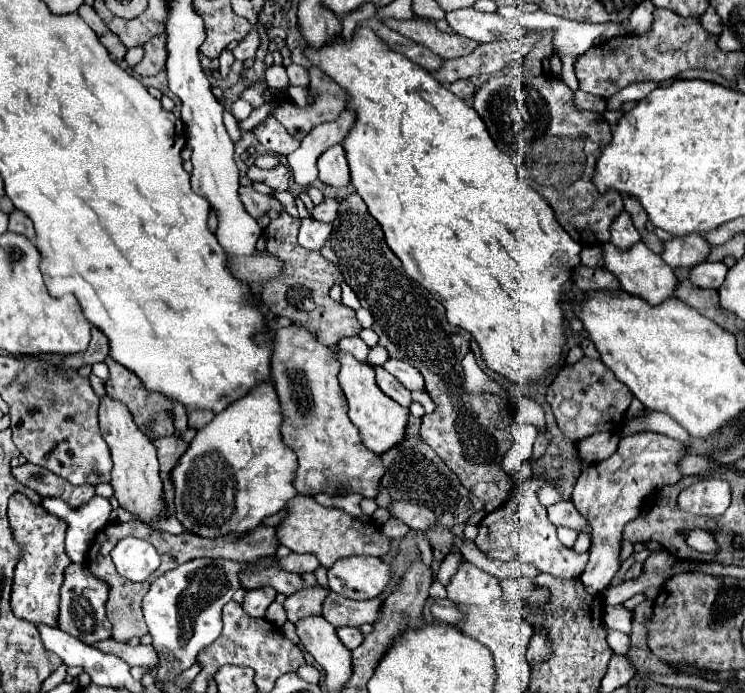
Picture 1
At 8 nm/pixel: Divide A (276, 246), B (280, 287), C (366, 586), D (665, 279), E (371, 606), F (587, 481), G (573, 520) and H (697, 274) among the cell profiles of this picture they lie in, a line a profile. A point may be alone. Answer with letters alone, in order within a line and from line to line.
A B
C
D
E
F
G
H

